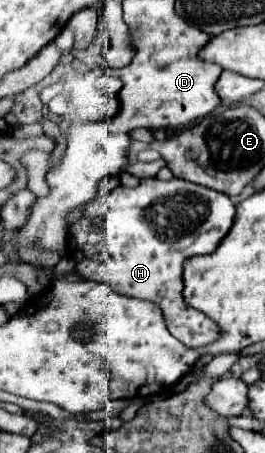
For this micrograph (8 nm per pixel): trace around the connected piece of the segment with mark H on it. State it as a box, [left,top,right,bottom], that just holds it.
[67,178,235,348]

